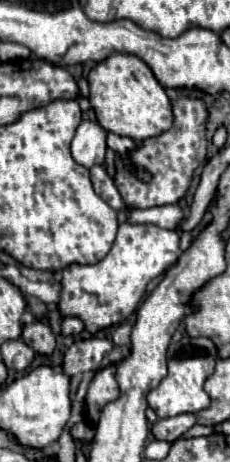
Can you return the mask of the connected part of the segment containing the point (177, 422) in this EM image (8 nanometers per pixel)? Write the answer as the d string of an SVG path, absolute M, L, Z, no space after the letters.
M184 413L184 415L176 415L176 417L168 417L168 419L158 419L152 427L152 435L158 441L168 441L174 443L176 439L180 439L186 431L190 431L196 425L196 417L192 413Z

